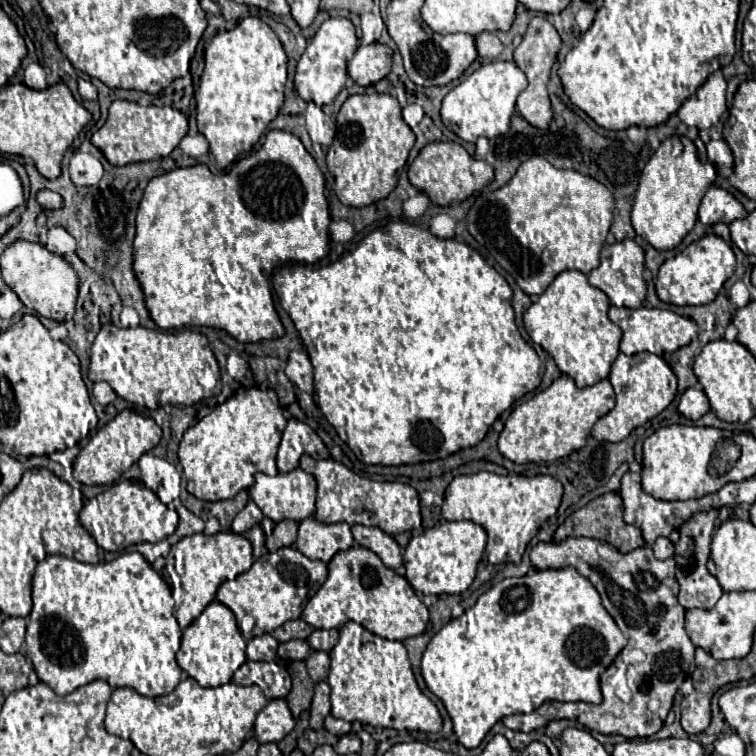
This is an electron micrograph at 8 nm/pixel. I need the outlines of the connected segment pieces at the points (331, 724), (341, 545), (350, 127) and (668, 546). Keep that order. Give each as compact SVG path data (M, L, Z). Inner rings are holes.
M328 715L328 717L326 717L324 727L326 727L332 735L344 735L344 733L348 733L348 731L350 731L350 723L348 723L348 721L336 719L336 717L332 717L332 715Z
M308 517L300 523L296 547L310 559L328 563L338 551L346 551L354 545L354 537L348 523L324 525L316 523L314 517Z
M364 93L364 95L352 95L344 101L344 107L338 113L338 129L336 129L336 139L332 147L328 149L326 161L328 161L328 171L336 179L336 189L342 195L342 203L352 205L352 207L366 207L372 205L380 199L386 199L388 193L396 187L398 173L404 169L408 153L416 141L412 129L404 123L404 135L402 135L402 113L400 105L394 97L382 95L382 93Z
M668 537L656 539L656 543L652 545L652 549L654 549L656 559L668 559L668 557L674 555L674 543Z

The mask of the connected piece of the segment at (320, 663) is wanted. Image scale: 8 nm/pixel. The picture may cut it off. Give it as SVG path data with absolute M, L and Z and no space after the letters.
M312 651L310 657L306 659L306 667L308 667L308 673L310 673L314 683L324 681L328 677L328 671L330 671L328 653L326 651Z

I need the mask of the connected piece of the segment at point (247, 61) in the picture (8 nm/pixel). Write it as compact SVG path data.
M246 17L234 29L224 31L210 41L204 53L204 61L206 67L200 79L200 87L196 91L196 121L198 121L198 131L208 139L209 150L214 157L216 167L224 171L242 153L250 151L258 143L268 123L278 115L278 109L284 102L288 57L282 49L280 39L264 21L260 21L258 17Z

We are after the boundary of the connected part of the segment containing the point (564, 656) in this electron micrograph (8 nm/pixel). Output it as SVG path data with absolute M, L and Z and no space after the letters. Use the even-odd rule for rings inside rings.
M572 567L570 569L546 569L546 571L536 571L536 573L528 573L524 577L508 577L500 583L496 583L490 591L486 591L484 595L478 597L478 601L466 609L460 617L452 619L450 623L446 623L428 643L424 657L422 657L422 677L426 681L426 687L438 697L442 699L452 723L454 723L454 733L458 735L458 741L466 747L466 749L474 749L482 743L482 739L486 737L486 733L506 715L514 715L514 713L532 713L534 709L538 709L542 703L546 701L584 701L584 703L602 703L602 693L600 693L600 675L604 673L604 669L614 661L614 657L624 649L626 645L626 637L620 633L618 625L614 623L614 619L608 615L608 611L602 605L602 597L596 591L596 587L584 579L582 575L578 575Z

